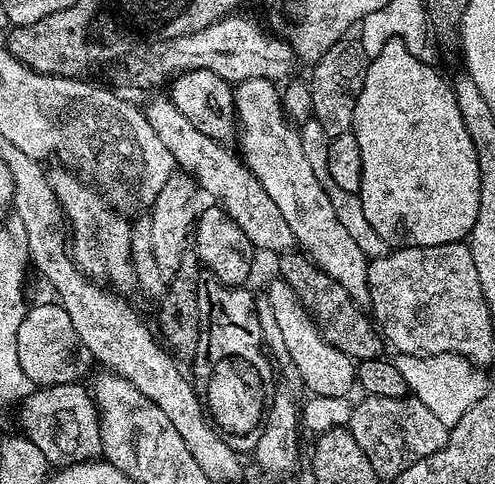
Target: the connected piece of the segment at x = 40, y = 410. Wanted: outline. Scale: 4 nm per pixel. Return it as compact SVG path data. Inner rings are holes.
M83 383L37 387L20 401L18 411L19 431L30 442L34 442L42 454L46 454L49 465L83 464L84 461L97 459L101 455L100 412L91 391Z

